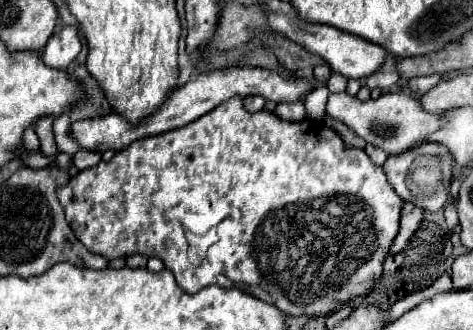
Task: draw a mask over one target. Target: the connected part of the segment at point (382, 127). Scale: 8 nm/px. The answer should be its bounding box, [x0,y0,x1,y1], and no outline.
[327,92,447,156]

